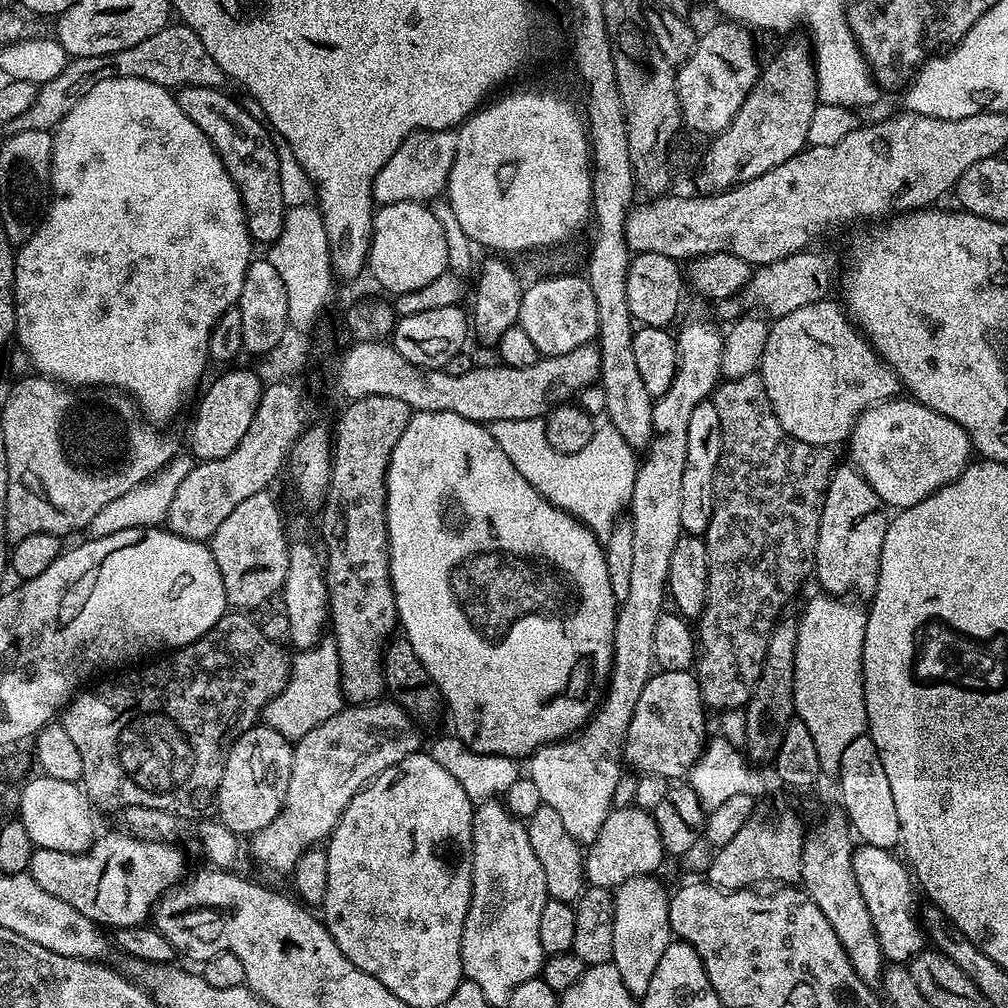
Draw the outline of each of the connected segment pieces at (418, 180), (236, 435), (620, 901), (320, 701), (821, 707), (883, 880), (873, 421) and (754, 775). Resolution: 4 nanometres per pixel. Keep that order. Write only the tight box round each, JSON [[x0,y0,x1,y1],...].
[[372,128,458,205],[191,367,266,461],[611,876,673,996],[262,642,346,742],[794,594,867,777],[852,843,926,965],[846,398,974,509],[688,736,785,810]]

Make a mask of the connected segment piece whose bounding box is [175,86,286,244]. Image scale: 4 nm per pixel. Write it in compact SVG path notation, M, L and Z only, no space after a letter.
M186 86L175 93L175 98L178 106L182 106L182 110L190 118L190 122L194 122L194 126L198 126L198 130L202 130L202 134L206 134L206 138L214 146L218 158L222 158L222 166L226 166L240 195L240 201L244 207L244 221L253 241L271 244L282 234L286 211L279 177L278 154L272 141L272 132L264 122L252 118L243 103L239 104L234 97L227 96L226 93L227 91L218 88Z

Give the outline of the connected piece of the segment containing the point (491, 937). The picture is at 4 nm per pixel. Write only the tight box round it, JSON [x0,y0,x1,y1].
[460,798,549,1006]

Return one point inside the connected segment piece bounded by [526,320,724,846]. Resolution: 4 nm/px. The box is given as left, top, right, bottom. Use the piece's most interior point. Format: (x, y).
(577, 776)

